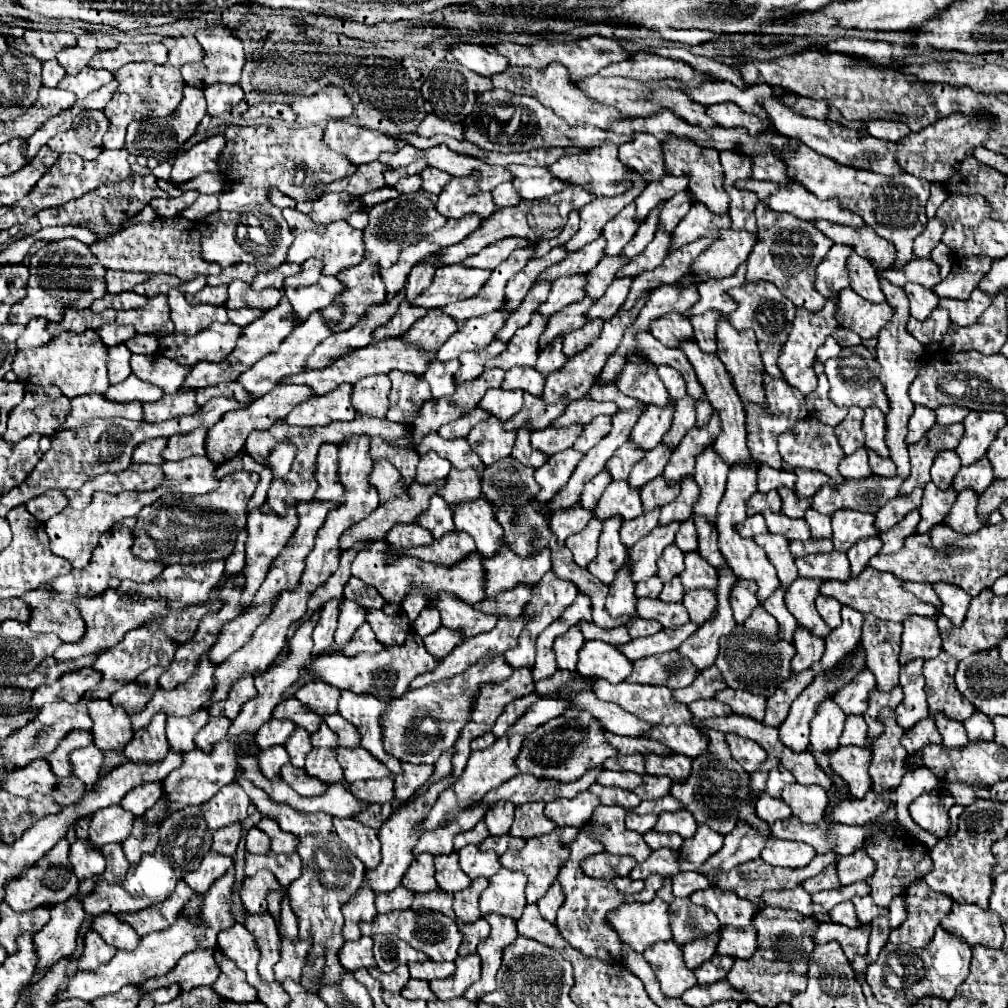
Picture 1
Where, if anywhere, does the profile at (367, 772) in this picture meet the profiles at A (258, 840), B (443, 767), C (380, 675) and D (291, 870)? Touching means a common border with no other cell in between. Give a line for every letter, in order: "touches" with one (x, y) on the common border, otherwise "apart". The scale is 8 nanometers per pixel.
A: apart
B: apart
C: apart
D: apart

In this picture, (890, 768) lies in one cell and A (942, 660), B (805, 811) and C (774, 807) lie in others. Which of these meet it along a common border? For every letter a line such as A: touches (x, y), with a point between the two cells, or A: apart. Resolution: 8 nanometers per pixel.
A: apart
B: apart
C: apart

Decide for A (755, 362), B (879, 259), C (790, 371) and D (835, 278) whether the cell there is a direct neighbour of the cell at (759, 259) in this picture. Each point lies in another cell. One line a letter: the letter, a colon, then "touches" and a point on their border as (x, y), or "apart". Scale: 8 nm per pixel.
A: apart
B: touches (823, 233)
C: touches (812, 312)
D: touches (815, 274)

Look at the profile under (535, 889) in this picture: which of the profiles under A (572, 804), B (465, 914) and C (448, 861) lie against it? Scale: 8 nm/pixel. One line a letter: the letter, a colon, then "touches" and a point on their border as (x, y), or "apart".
A: touches (568, 825)
B: apart
C: apart

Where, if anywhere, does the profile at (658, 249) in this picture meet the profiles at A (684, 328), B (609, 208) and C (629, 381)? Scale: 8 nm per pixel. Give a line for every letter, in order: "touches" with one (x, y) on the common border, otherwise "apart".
A: apart
B: apart
C: apart

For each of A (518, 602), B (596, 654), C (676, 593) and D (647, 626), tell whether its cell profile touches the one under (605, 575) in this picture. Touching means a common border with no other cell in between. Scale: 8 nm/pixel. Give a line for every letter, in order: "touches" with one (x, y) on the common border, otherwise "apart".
A: apart
B: apart
C: apart
D: apart

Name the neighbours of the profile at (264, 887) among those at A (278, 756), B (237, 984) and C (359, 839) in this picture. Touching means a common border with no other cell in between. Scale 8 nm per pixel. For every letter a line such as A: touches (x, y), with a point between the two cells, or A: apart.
A: apart
B: apart
C: apart

